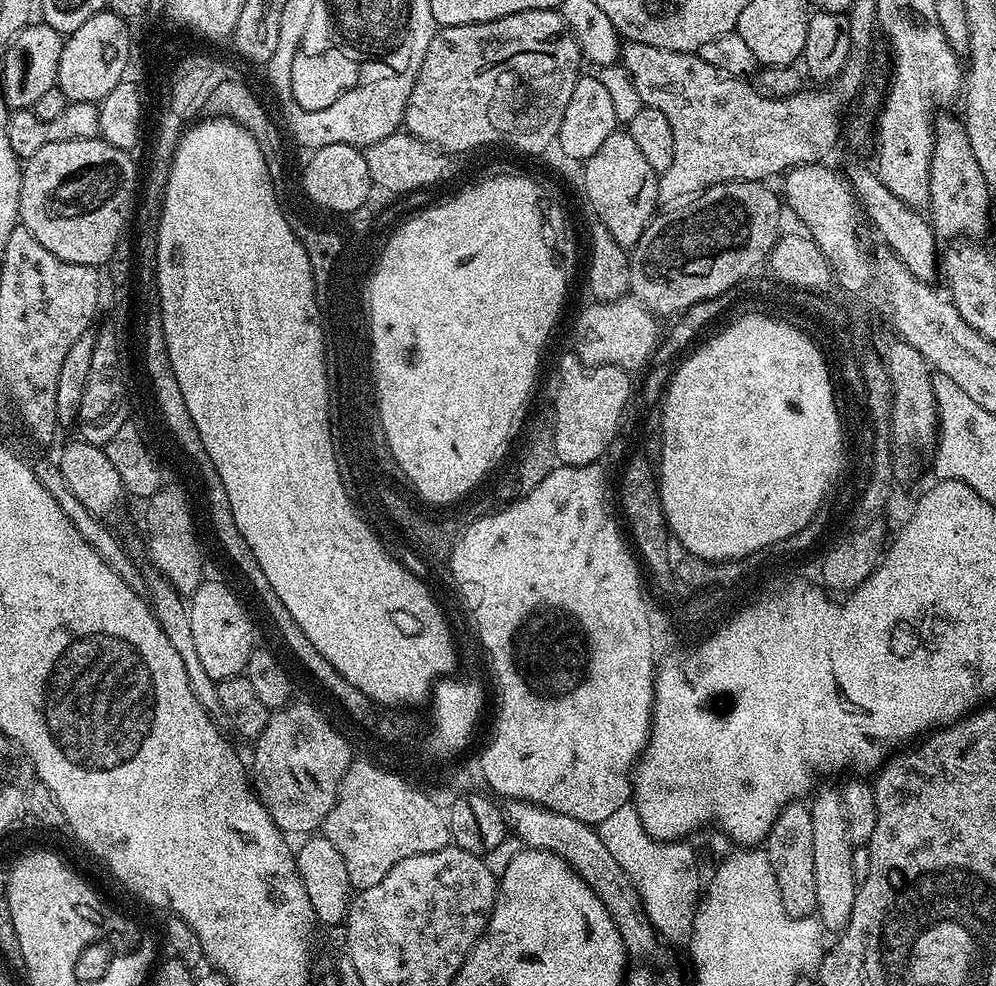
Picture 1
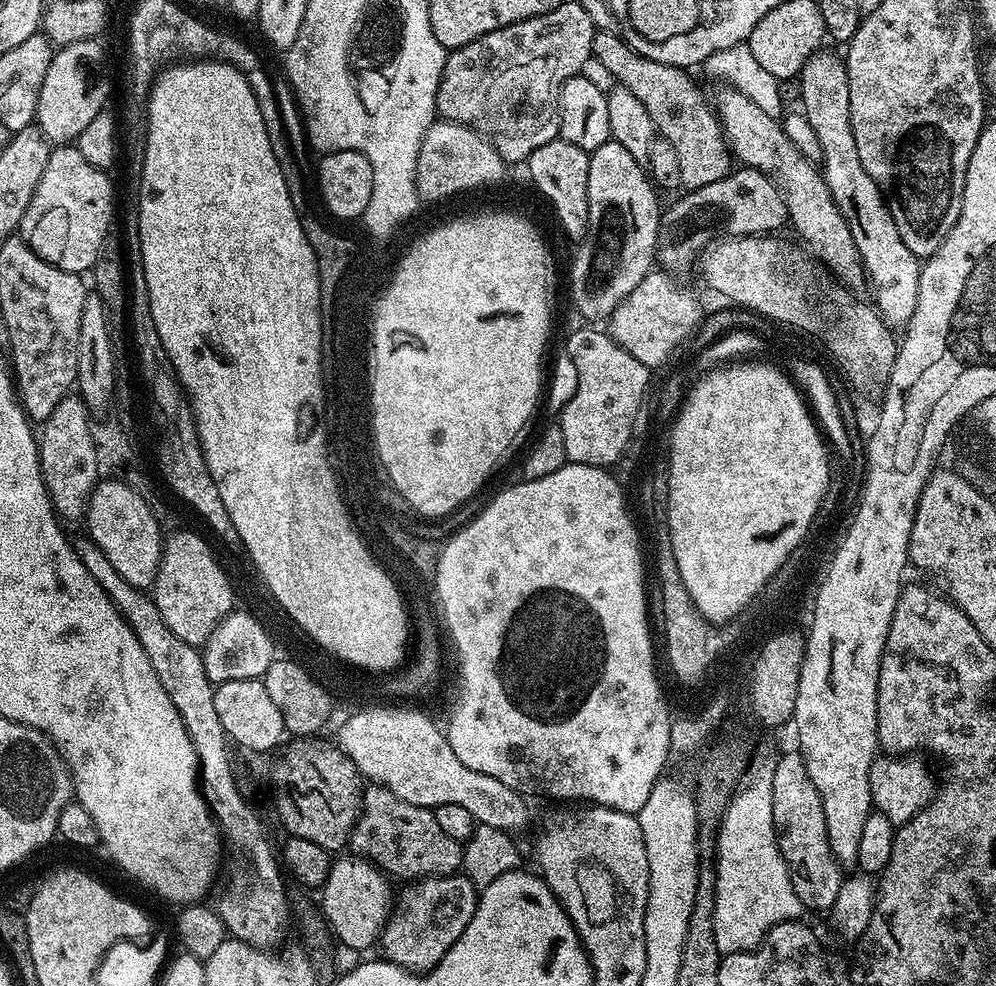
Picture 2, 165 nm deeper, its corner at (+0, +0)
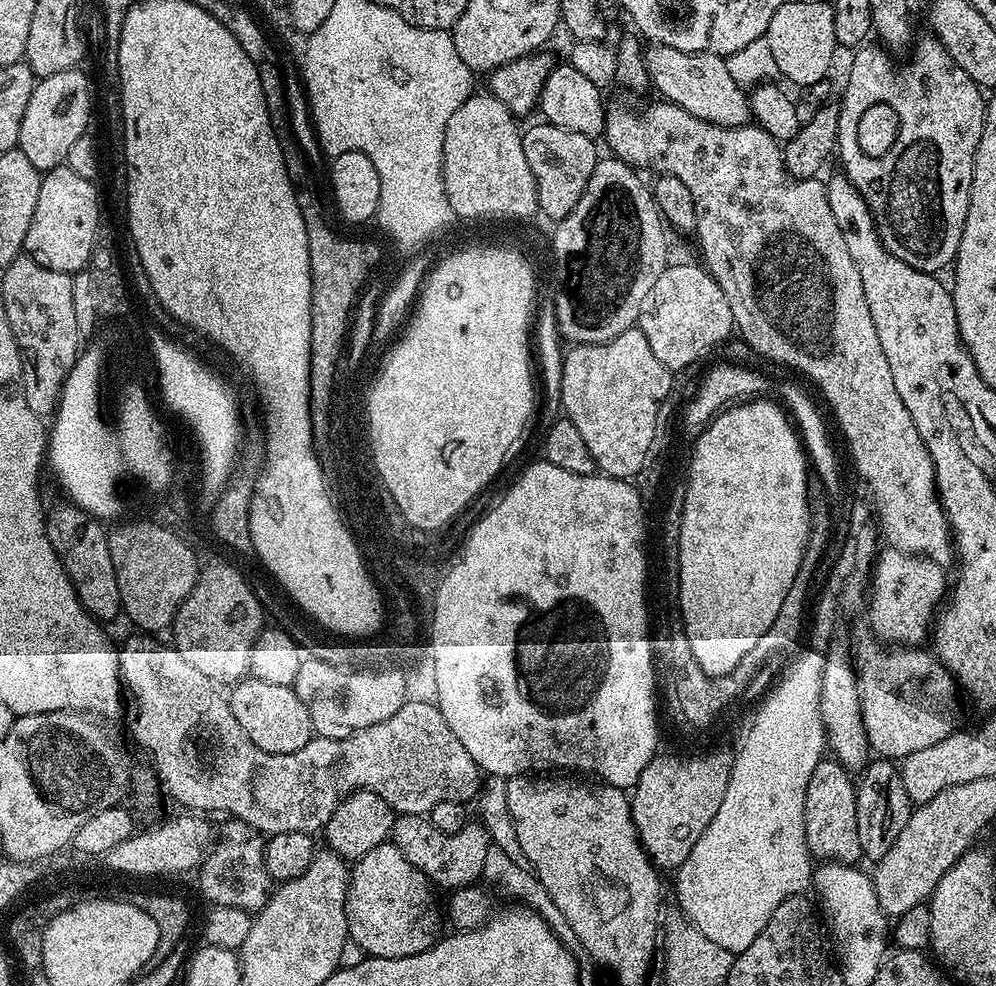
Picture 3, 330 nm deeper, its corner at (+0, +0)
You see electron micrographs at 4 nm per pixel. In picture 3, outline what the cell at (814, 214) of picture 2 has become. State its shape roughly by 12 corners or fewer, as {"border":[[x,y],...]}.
{"border":[[661,44],[649,85],[711,124],[749,123],[725,57]]}

